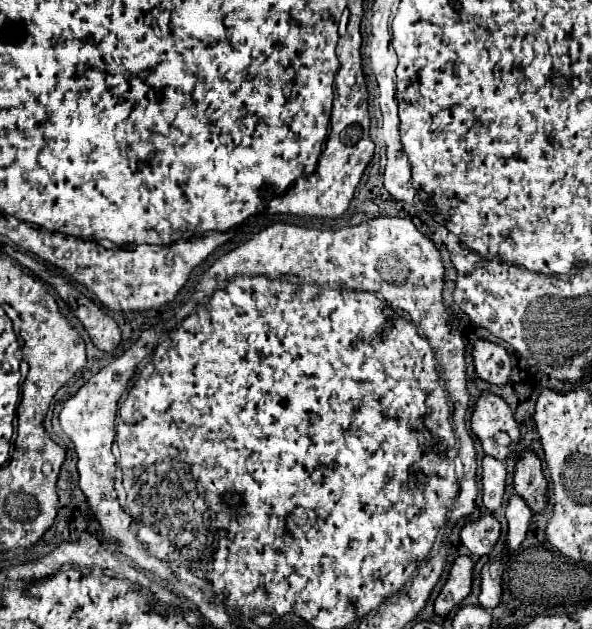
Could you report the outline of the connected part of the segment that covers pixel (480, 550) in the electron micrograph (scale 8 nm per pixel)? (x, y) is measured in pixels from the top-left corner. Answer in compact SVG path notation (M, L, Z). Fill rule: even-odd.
M485 514L479 520L465 524L465 528L461 530L461 542L471 554L485 556L493 550L495 542L499 540L499 532L499 522L491 514Z

